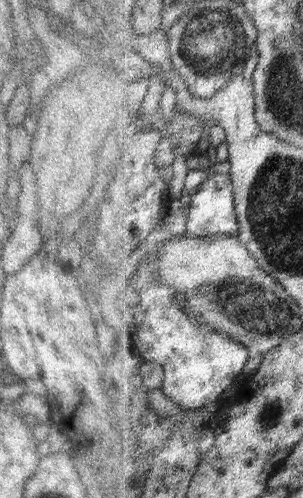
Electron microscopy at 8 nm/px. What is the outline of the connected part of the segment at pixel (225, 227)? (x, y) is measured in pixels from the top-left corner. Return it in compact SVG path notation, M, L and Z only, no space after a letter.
M212 174L199 190L192 192L189 202L189 214L186 218L185 235L191 238L201 238L217 235L239 236L239 221L235 213L235 195L233 179L228 175Z

